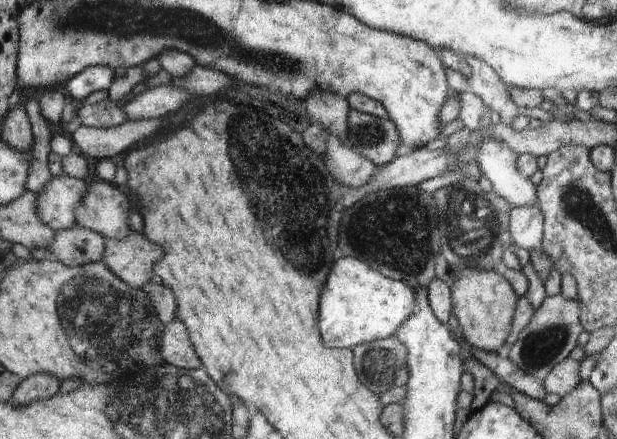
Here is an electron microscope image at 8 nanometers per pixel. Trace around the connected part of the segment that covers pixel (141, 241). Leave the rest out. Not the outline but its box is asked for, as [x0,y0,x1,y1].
[102,231,163,290]

